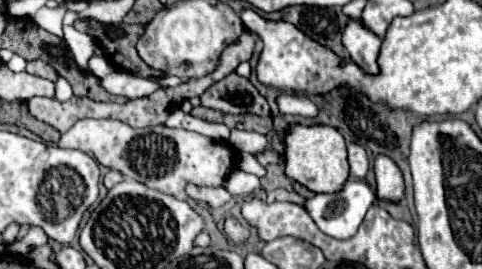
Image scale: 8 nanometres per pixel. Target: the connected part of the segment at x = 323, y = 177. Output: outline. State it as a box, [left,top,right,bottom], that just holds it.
[285,125,349,193]

